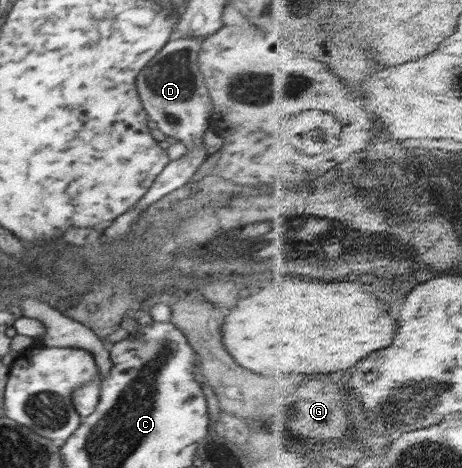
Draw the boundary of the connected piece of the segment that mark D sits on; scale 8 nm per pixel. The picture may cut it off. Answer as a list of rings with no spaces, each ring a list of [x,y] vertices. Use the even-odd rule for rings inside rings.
[[[184,37],[177,40],[169,40],[165,47],[148,62],[138,73],[136,79],[137,91],[141,103],[149,116],[149,120],[156,122],[158,130],[161,130],[167,137],[172,136],[182,143],[187,151],[179,159],[169,161],[162,170],[161,175],[155,178],[148,192],[139,199],[132,209],[119,215],[113,221],[112,226],[106,228],[106,234],[110,238],[116,236],[130,237],[130,226],[136,222],[136,216],[150,204],[158,202],[173,190],[186,185],[192,176],[202,167],[202,163],[208,158],[202,137],[204,132],[210,129],[212,112],[212,99],[204,84],[202,73],[196,65],[198,52],[201,47],[202,38]]]

